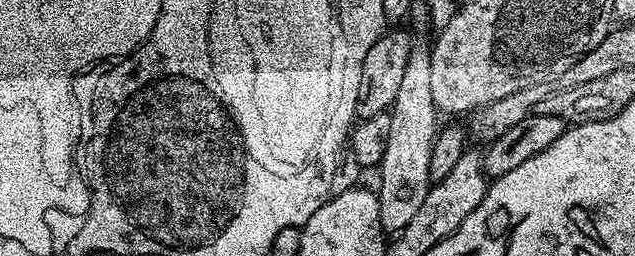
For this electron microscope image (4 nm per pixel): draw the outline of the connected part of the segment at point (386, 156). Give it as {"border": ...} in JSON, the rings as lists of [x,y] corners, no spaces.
{"border":[[[414,43],[409,52],[407,70],[403,70],[403,83],[399,86],[399,94],[395,94],[395,102],[388,113],[391,118],[391,134],[387,138],[387,150],[383,150],[379,165],[381,188],[378,187],[376,193],[381,226],[389,234],[404,230],[407,222],[411,222],[411,217],[418,212],[423,198],[427,198],[431,187],[429,163],[433,139],[439,131],[439,113],[431,98],[430,53],[428,43]]]}

